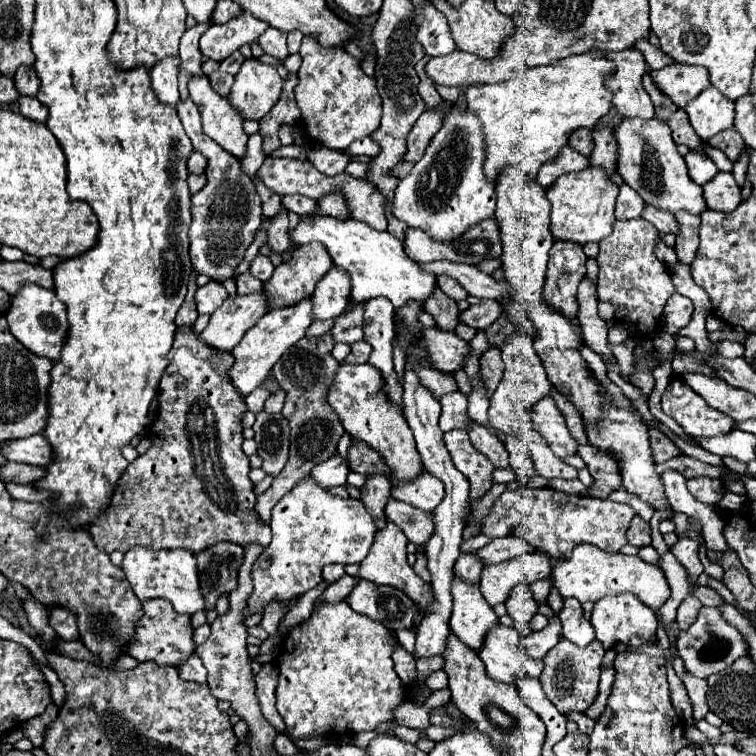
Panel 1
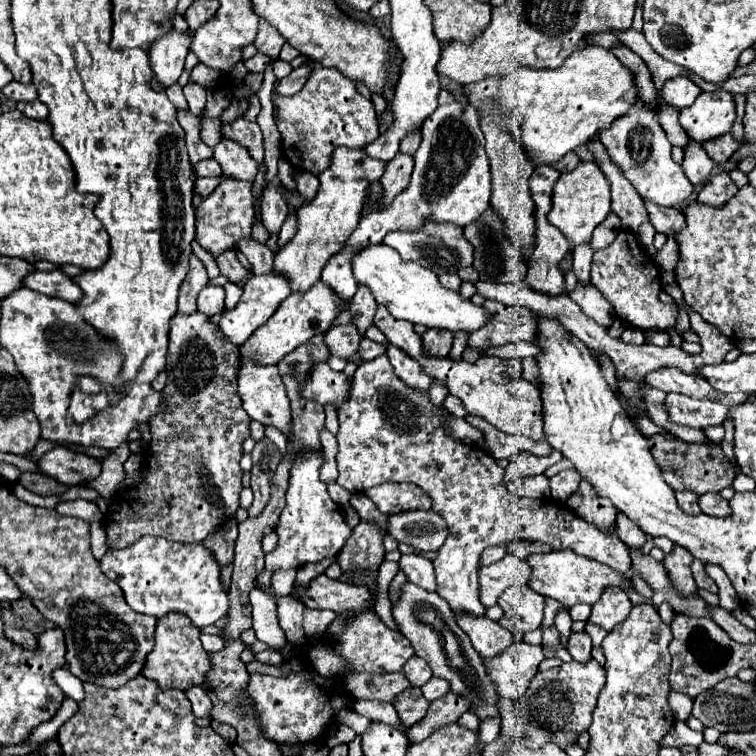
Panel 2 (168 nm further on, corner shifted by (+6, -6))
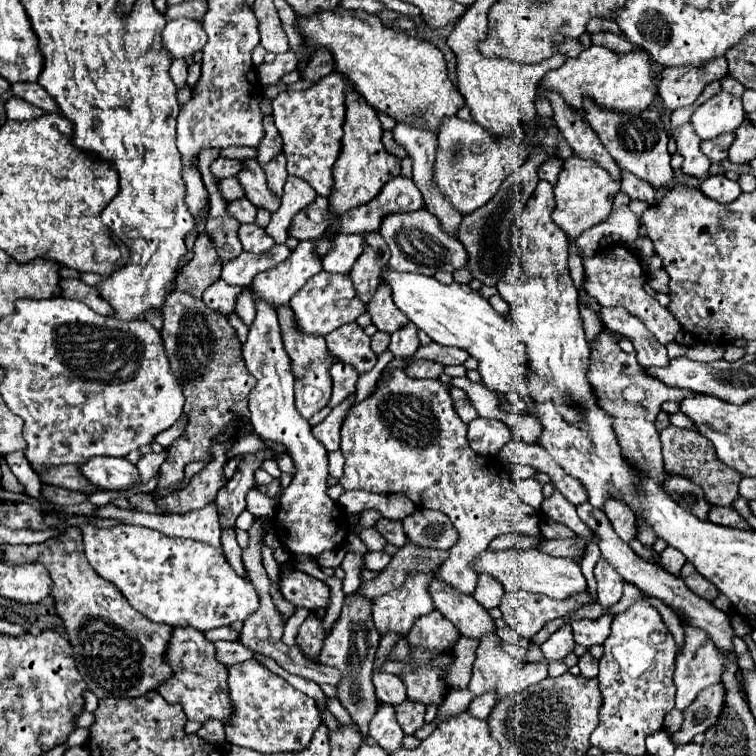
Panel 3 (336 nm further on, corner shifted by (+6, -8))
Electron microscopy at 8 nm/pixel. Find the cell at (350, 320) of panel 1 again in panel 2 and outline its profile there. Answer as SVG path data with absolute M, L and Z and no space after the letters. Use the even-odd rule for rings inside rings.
M358 286L358 292L356 296L352 298L350 302L350 312L352 312L352 324L358 328L360 336L364 336L364 332L368 330L368 326L372 324L374 320L374 314L376 314L376 300L372 298L370 290L364 290L364 286Z

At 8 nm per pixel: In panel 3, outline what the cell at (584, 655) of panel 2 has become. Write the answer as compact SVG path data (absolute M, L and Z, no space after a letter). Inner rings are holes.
M586 652L578 660L578 668L580 668L580 672L582 672L584 678L596 678L598 676L598 660L590 652Z

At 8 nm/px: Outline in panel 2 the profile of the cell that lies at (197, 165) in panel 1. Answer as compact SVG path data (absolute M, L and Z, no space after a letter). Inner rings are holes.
M208 158L208 160L202 160L194 166L194 174L196 178L202 178L202 176L220 176L222 170L220 170L220 164L214 160L214 158Z

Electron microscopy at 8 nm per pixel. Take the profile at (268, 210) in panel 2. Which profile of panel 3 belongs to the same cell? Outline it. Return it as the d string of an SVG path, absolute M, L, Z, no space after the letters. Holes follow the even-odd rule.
M280 152L278 156L274 156L266 166L264 166L266 178L268 178L268 186L272 186L272 192L276 192L276 196L282 196L282 188L284 182L288 178L286 174L286 156Z

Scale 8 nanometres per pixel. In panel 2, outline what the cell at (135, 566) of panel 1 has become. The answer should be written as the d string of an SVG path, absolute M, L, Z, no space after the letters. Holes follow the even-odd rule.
M144 536L122 550L108 550L100 560L100 568L122 588L134 612L156 618L168 612L182 612L198 628L226 616L228 592L222 590L220 566L204 544L180 544L160 536Z

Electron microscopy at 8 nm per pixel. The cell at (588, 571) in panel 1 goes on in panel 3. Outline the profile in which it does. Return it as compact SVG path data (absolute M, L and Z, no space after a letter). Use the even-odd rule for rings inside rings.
M508 548L508 550L498 550L498 552L484 550L480 556L476 556L476 560L472 562L472 568L478 574L488 574L496 578L506 588L506 592L526 590L526 592L544 594L554 600L566 600L568 596L582 592L586 588L586 580L576 560L556 558L540 550L520 550L520 548Z

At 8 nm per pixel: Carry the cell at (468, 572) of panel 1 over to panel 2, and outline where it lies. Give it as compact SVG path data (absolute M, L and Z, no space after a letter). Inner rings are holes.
M492 546L492 548L486 548L480 556L480 566L490 566L492 562L498 562L500 558L504 558L504 546Z

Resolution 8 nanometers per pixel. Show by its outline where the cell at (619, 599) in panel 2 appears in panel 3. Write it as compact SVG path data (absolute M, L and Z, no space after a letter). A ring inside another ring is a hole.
M602 556L596 562L594 568L594 576L598 582L598 602L602 606L612 606L622 598L622 586L624 586L624 578L616 572L616 568L612 568L612 564L608 564Z

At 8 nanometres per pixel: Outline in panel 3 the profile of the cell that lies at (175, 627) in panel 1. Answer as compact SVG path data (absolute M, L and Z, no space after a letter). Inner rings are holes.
M174 628L168 644L168 664L174 668L172 680L166 680L158 692L168 704L180 704L188 720L220 720L228 724L232 718L232 702L228 692L228 668L216 660L216 648L204 640L204 634L196 628Z

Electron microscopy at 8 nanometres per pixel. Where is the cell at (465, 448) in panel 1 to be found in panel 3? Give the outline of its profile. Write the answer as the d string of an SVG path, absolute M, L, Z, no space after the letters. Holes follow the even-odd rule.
M396 372L396 376L388 380L388 384L378 382L376 390L348 412L342 424L340 448L344 452L346 464L340 484L344 490L356 488L382 494L404 494L416 504L416 508L432 508L444 512L460 532L460 540L450 548L450 556L440 566L436 578L444 580L464 594L472 594L478 582L476 572L472 572L470 568L472 560L480 552L484 552L484 548L488 548L488 544L500 534L520 532L526 536L540 536L540 518L538 512L532 506L524 504L516 494L508 470L500 472L498 462L496 470L488 470L490 460L472 452L466 432L468 426L456 414L450 388L446 384L442 384L440 380L414 380L404 376L404 372Z

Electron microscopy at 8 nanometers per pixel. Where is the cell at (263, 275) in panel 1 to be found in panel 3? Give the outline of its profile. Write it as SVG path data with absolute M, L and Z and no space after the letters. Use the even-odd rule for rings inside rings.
M242 224L240 230L240 242L244 246L246 252L254 252L254 254L260 254L260 252L266 252L268 248L272 248L276 242L266 234L264 228L260 228L258 224Z

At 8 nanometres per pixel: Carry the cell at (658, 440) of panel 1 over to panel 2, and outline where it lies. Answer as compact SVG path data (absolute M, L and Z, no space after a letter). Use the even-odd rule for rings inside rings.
M652 436L650 442L652 442L650 450L654 454L654 460L660 466L664 480L674 490L690 490L698 496L706 492L720 492L722 488L730 486L736 476L736 470L722 454L720 444L690 444L690 448L686 446L684 450L676 450L676 442L680 440L674 440L674 438L670 438L670 446L668 446L668 440L662 436Z

